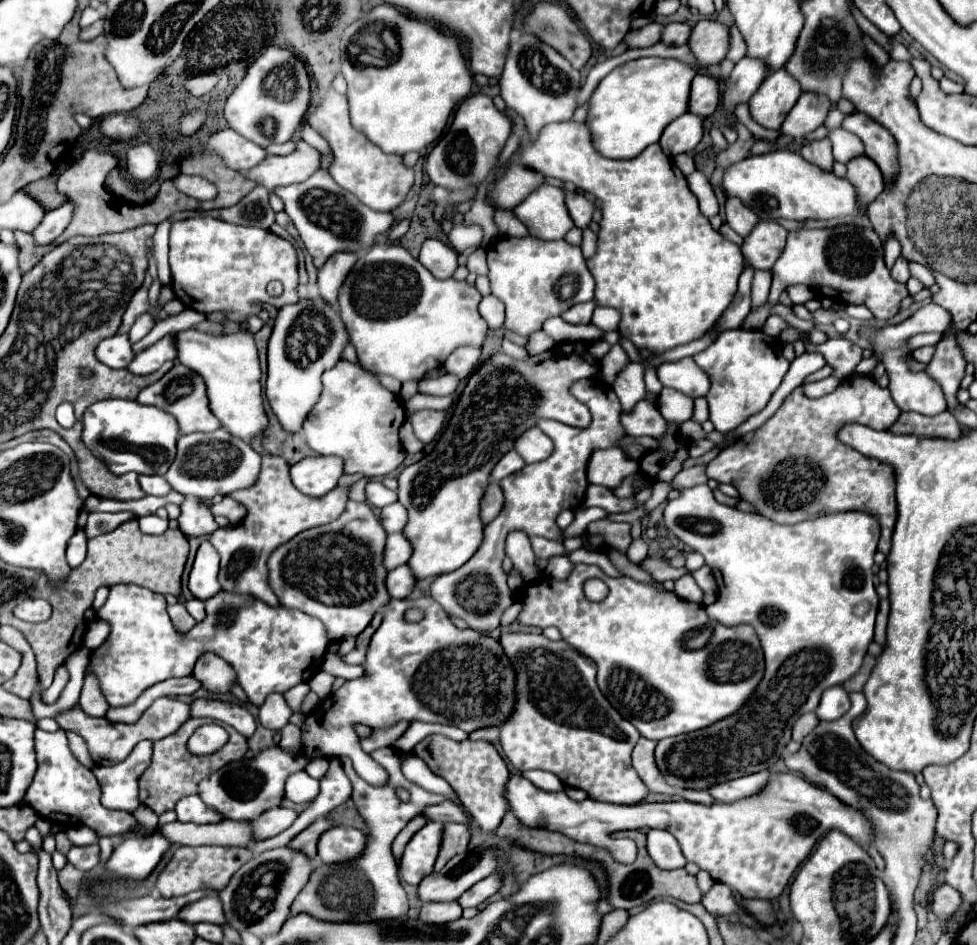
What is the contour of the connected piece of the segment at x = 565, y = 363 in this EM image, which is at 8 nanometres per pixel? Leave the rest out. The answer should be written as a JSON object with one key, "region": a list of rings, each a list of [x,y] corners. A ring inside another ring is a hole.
{"region":[[[558,342],[548,352],[540,356],[526,356],[522,360],[496,352],[468,376],[468,382],[458,396],[434,450],[412,466],[406,466],[398,476],[398,500],[406,506],[410,516],[404,534],[414,546],[408,566],[414,570],[418,580],[426,576],[440,576],[442,572],[436,570],[458,570],[476,554],[484,538],[484,524],[480,520],[480,500],[484,496],[484,488],[490,484],[490,472],[496,466],[496,460],[514,448],[516,436],[524,434],[526,428],[536,426],[540,418],[558,420],[576,428],[586,428],[590,424],[590,410],[570,394],[570,386],[576,380],[596,376],[598,370],[600,362],[588,352],[586,342]]]}

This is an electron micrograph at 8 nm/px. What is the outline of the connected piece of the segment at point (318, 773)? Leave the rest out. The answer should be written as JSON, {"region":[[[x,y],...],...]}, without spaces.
{"region":[[[318,758],[318,760],[312,760],[312,762],[306,766],[306,772],[308,772],[312,778],[320,780],[320,778],[328,772],[328,768],[330,768],[330,760]]]}

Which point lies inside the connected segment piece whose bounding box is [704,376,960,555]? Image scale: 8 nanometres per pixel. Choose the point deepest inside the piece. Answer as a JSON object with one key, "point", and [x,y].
{"point":[802,429]}

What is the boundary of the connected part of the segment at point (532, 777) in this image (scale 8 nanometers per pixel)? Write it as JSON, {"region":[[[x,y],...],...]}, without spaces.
{"region":[[[530,770],[530,772],[524,772],[522,774],[526,780],[530,780],[536,788],[544,790],[544,792],[560,792],[564,790],[564,784],[550,772],[546,770]]]}

